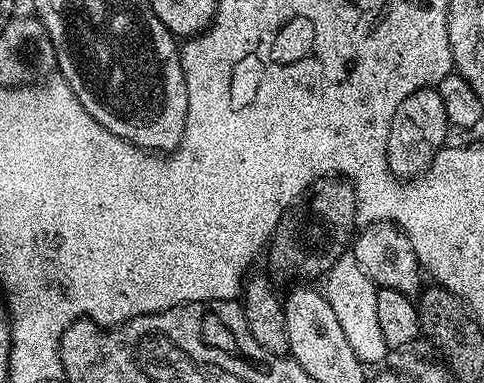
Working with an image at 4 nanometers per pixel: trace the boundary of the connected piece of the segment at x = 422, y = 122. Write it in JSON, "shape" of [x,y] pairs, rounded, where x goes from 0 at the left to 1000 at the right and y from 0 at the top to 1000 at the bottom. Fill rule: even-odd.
{"shape":[[[903,227],[870,230],[843,245],[843,256],[818,277],[818,298],[810,298],[798,420],[812,460],[845,475],[882,449],[899,402],[915,394],[924,373],[921,334],[926,337],[926,316],[917,298],[917,256],[909,256]]]}

